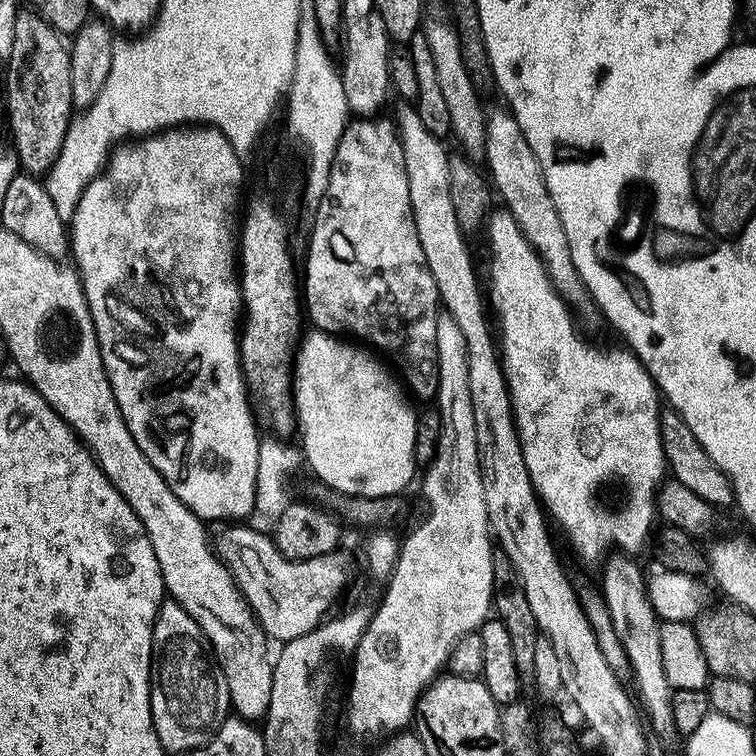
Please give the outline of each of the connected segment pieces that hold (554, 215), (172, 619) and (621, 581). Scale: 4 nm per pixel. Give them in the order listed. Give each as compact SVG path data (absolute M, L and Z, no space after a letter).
M503 111L496 112L493 116L491 113L486 120L483 159L488 160L487 171L490 173L491 183L495 191L496 188L500 191L500 196L508 207L505 208L507 215L516 221L516 225L528 239L528 245L540 255L557 294L563 296L569 305L587 305L590 300L588 289L574 266L574 258L570 258L570 242L566 242L566 230L562 230L562 218L558 218L558 210L548 193L538 158L530 142L526 142L516 117L511 111Z
M171 598L165 599L156 615L152 654L155 657L152 677L154 730L165 753L190 754L201 748L230 715L226 678L198 622Z
M628 554L609 555L603 561L604 573L600 576L598 588L610 610L610 622L614 622L614 634L618 634L618 642L622 642L622 650L626 650L626 658L630 662L632 671L630 684L634 689L639 711L651 735L653 732L662 743L672 744L678 740L672 706L674 690L670 682L666 682L666 670L662 670L660 624L656 611L652 609L652 604L648 601L645 573L640 573L639 566L632 560L635 559Z

